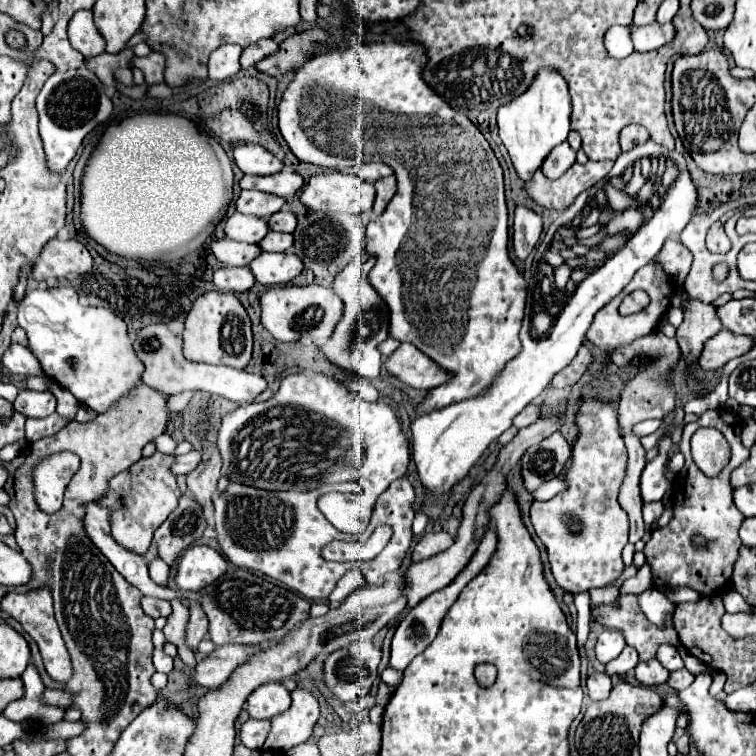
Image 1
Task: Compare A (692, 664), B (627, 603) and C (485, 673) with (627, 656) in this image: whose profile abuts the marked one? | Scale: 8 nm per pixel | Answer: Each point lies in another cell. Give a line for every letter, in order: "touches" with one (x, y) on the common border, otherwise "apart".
A: apart
B: touches (635, 650)
C: apart

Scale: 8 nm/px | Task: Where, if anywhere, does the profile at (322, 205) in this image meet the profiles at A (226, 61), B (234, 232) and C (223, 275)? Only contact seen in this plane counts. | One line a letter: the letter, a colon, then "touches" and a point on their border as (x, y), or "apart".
A: apart
B: apart
C: apart

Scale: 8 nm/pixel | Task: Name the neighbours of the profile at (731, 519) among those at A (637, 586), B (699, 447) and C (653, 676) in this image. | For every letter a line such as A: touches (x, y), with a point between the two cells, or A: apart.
A: touches (651, 573)
B: touches (724, 439)
C: apart

